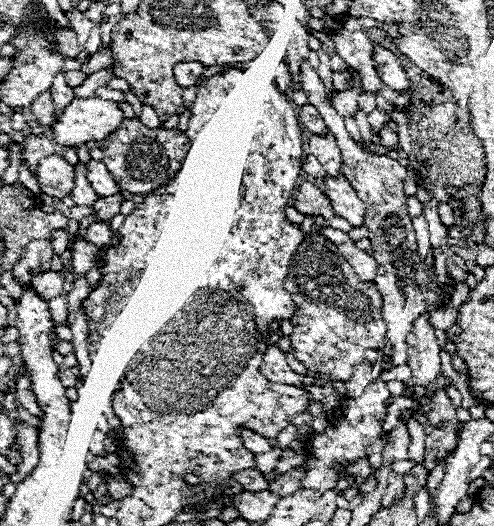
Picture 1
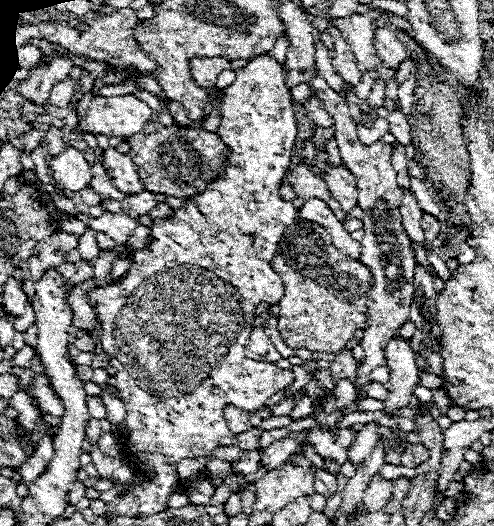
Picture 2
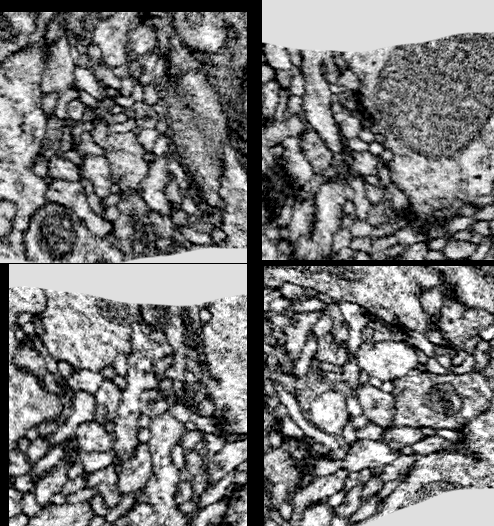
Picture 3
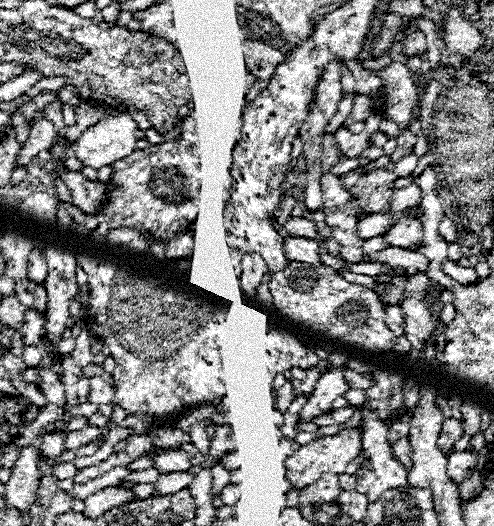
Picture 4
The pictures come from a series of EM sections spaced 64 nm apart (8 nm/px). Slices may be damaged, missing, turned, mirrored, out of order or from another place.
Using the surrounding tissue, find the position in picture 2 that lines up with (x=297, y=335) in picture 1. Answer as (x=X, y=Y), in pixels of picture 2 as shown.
(x=282, y=314)

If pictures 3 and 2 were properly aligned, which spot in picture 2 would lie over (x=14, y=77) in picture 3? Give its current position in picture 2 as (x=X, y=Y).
(x=262, y=76)

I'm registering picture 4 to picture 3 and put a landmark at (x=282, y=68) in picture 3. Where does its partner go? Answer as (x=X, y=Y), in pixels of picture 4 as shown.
(x=23, y=285)

